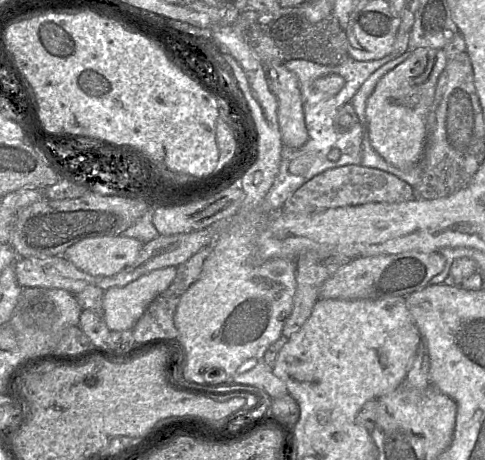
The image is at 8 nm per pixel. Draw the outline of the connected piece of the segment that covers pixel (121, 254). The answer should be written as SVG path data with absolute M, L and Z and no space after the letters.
M114 235L84 238L68 247L63 257L93 276L113 276L133 264L144 244Z

